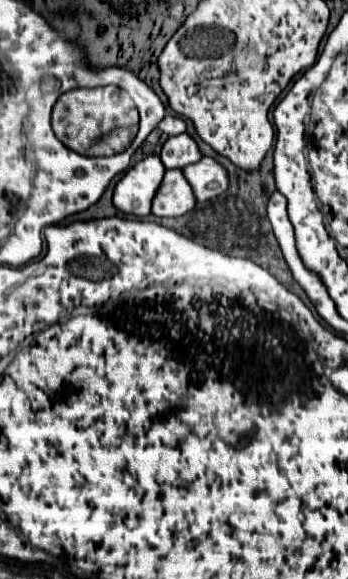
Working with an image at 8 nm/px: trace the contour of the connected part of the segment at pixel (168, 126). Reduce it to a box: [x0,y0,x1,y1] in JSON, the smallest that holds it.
[159,115,185,135]

